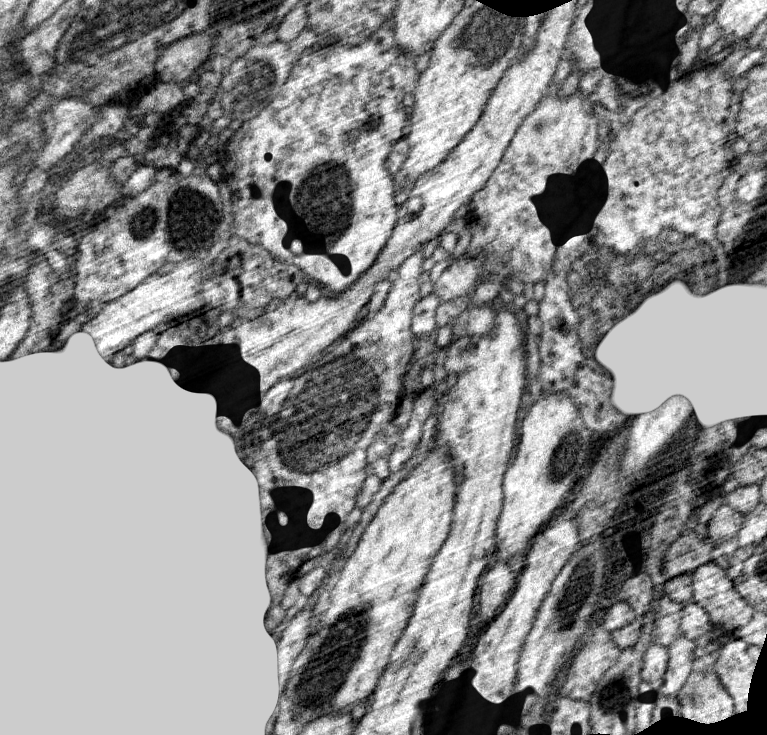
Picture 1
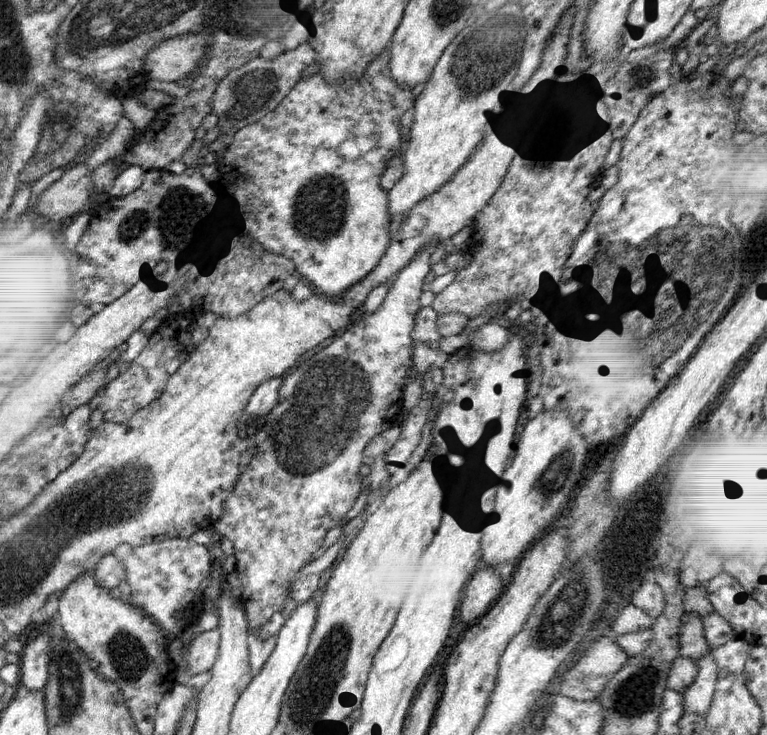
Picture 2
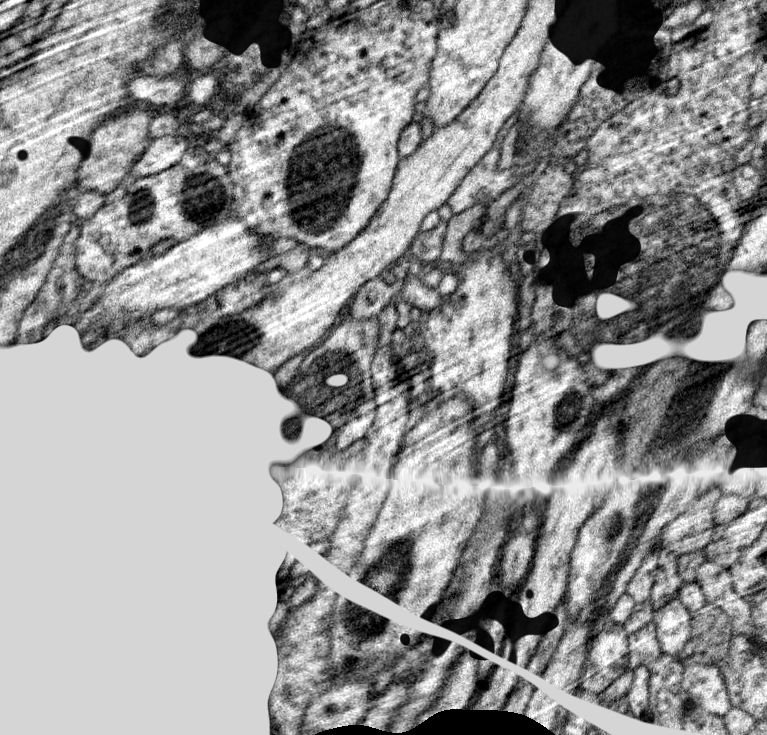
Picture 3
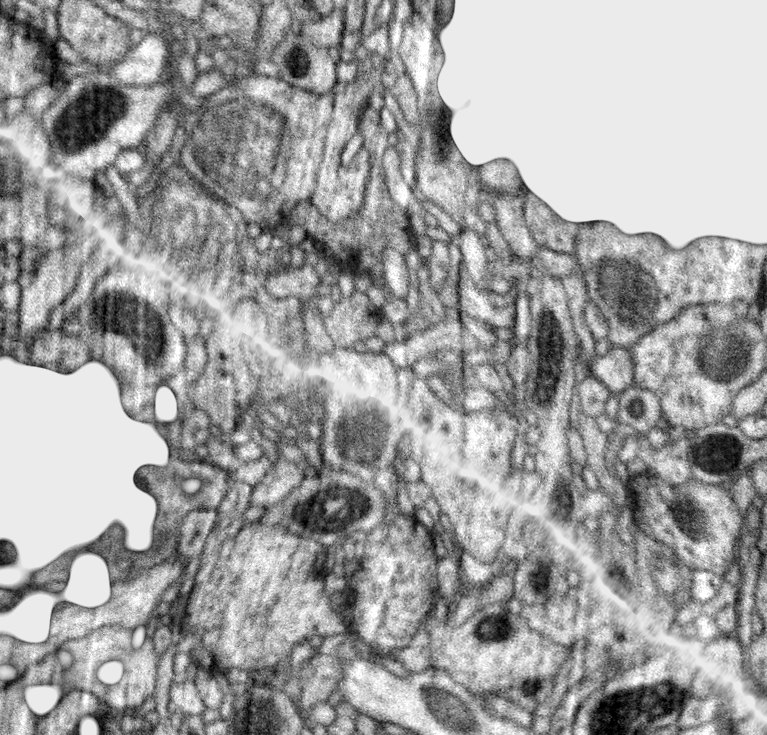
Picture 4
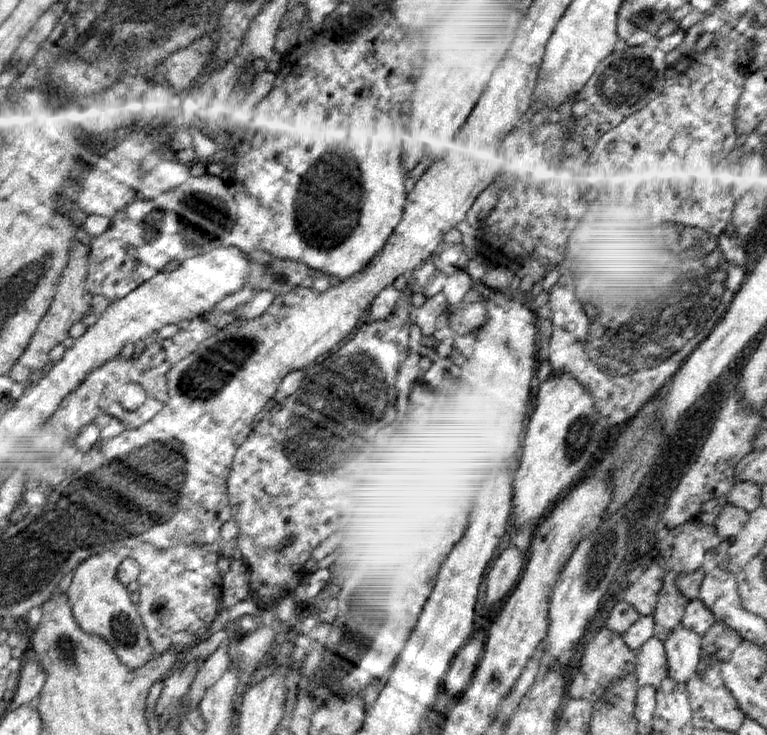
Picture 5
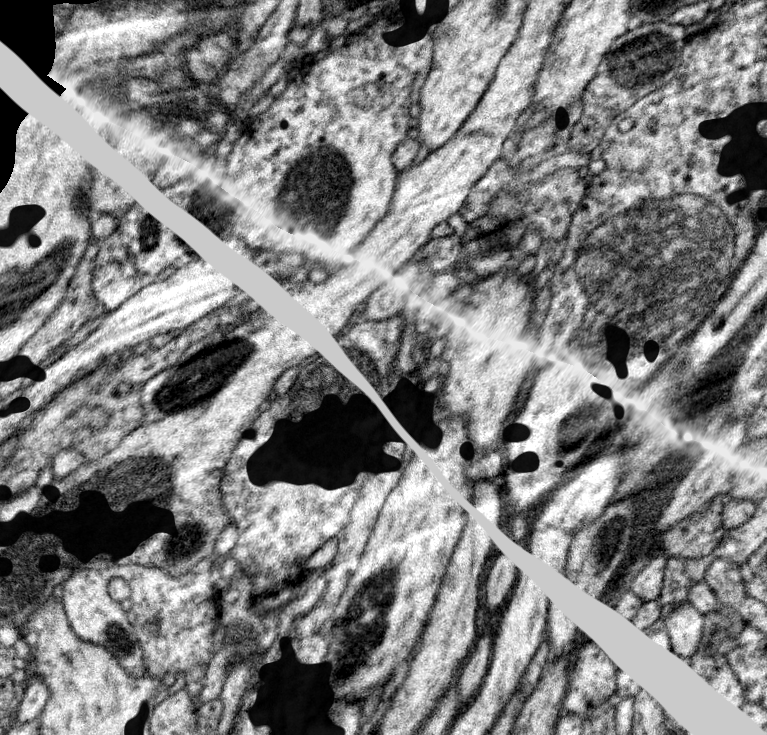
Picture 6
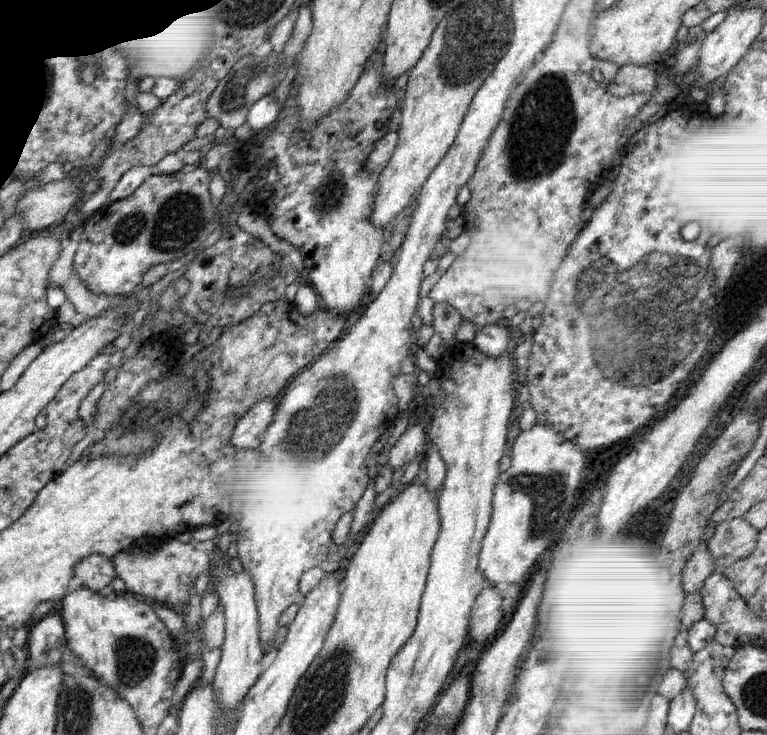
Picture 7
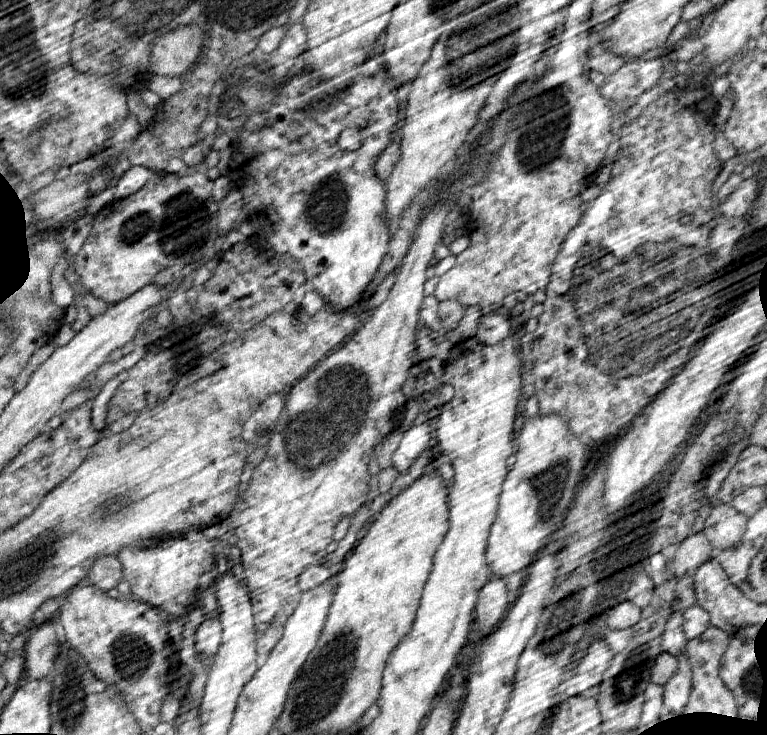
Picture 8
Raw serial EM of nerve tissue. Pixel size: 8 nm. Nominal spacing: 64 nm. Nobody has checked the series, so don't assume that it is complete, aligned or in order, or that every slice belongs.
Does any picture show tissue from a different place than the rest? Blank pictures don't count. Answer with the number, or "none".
4

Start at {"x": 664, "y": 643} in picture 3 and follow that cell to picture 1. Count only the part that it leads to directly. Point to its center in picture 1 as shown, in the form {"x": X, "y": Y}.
{"x": 681, "y": 654}

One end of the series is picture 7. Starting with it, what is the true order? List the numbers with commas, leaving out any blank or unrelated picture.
7, 8, 2, 1, 5, 6, 3

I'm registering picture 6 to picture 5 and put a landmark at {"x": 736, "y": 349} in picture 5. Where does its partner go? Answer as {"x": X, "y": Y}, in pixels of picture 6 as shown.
{"x": 741, "y": 327}

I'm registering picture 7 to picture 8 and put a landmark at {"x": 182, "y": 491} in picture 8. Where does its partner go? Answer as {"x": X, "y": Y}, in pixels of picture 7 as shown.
{"x": 174, "y": 492}

